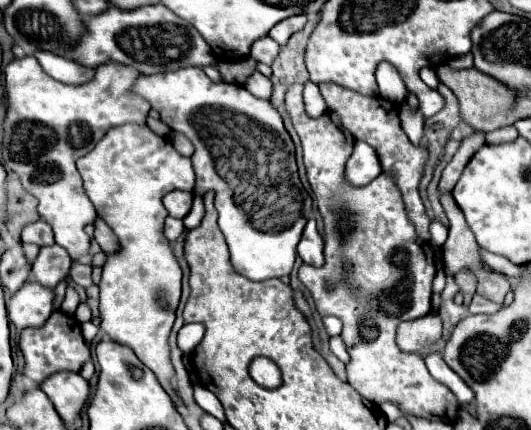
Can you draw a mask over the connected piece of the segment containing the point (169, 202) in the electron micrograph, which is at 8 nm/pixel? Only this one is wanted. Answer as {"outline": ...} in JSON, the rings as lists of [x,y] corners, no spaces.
{"outline":[[[170,192],[164,196],[164,206],[168,210],[170,216],[174,218],[184,218],[188,214],[188,210],[192,208],[192,194],[190,192]]]}

